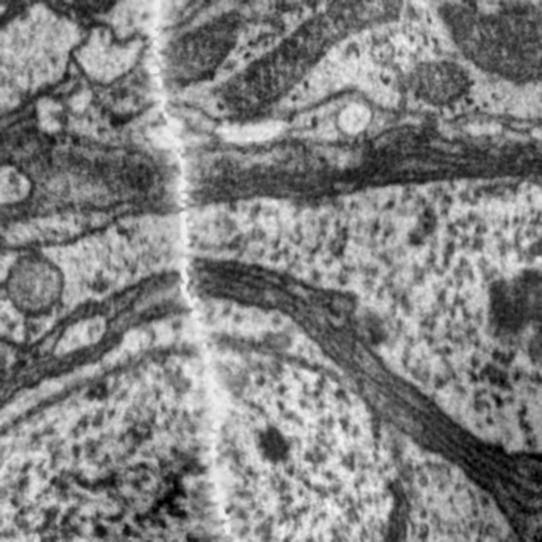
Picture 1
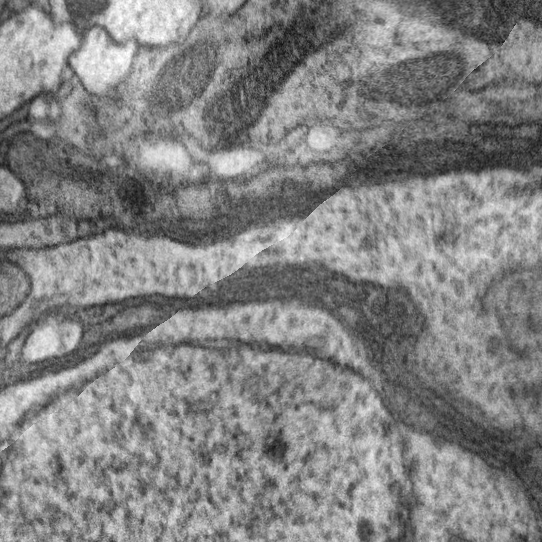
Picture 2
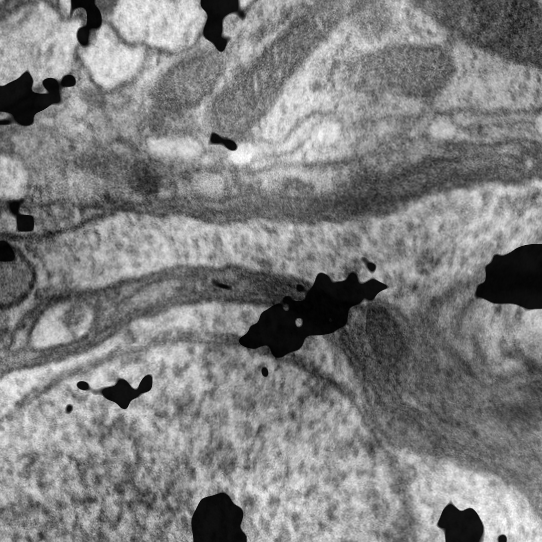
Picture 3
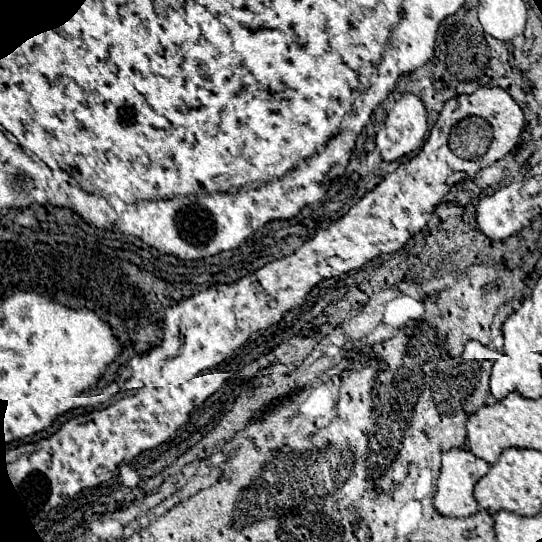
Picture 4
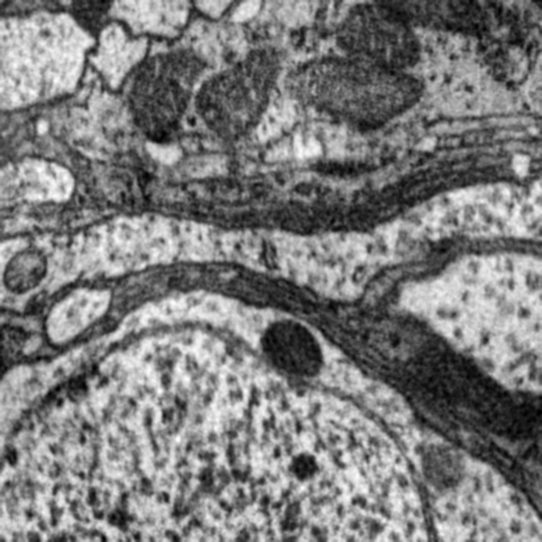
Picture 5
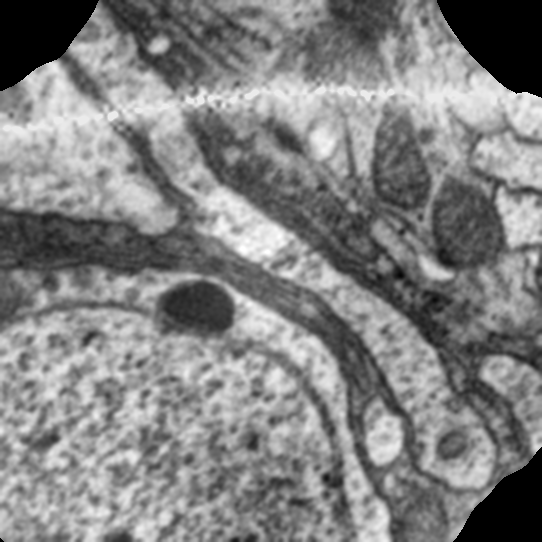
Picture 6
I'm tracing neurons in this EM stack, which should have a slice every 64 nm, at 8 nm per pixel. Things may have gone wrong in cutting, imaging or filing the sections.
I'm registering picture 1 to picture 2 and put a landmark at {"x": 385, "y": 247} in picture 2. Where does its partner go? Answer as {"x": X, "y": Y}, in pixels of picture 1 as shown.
{"x": 357, "y": 257}

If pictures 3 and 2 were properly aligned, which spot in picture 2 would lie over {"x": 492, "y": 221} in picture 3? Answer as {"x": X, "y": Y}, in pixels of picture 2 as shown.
{"x": 499, "y": 211}

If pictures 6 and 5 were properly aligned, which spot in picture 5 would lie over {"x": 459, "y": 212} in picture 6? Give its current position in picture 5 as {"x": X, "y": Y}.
{"x": 166, "y": 87}

